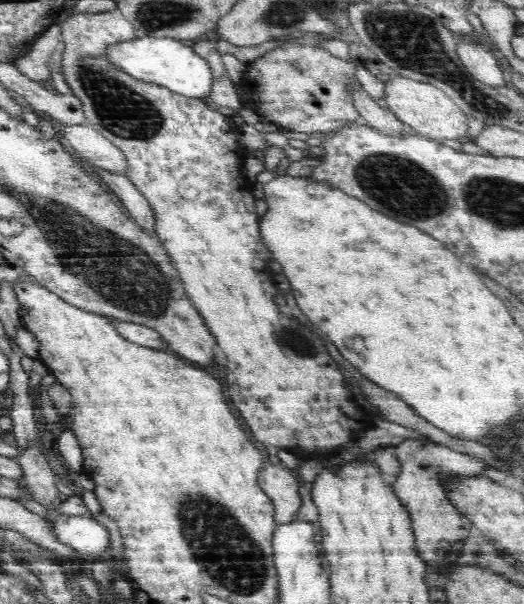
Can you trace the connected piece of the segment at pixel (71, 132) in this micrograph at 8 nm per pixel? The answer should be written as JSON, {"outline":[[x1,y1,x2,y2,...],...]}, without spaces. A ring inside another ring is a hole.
{"outline":[[58,124,65,144,89,162,111,172,126,175,126,157,112,142,100,135,90,124,82,126]]}

